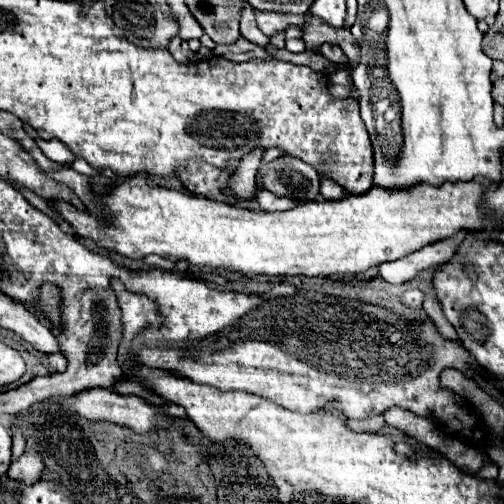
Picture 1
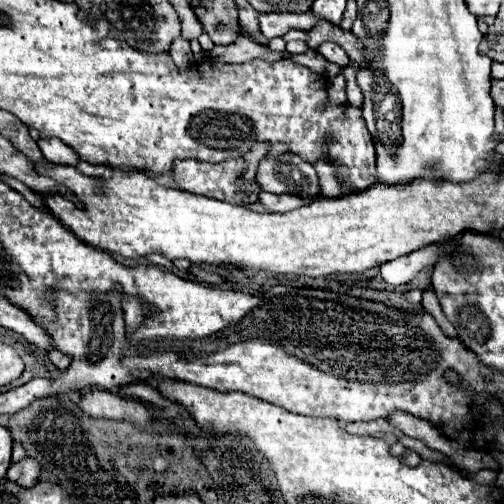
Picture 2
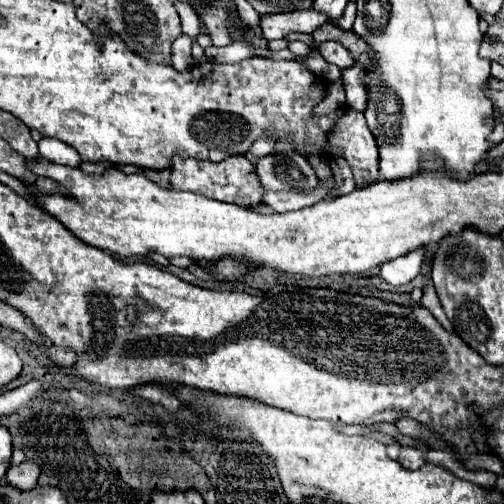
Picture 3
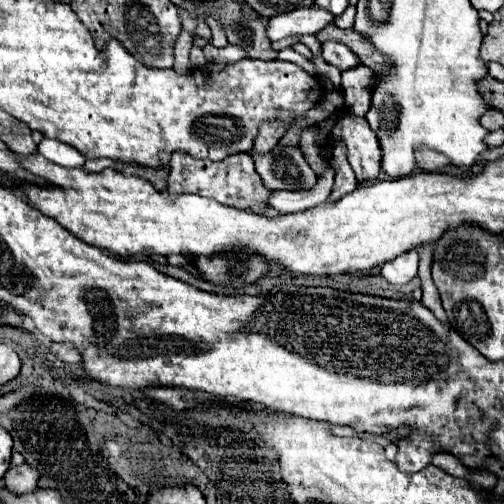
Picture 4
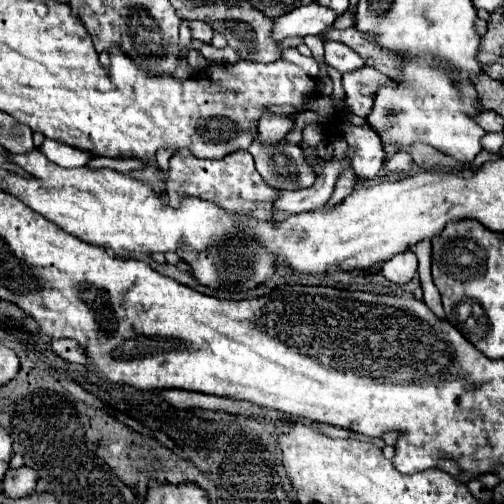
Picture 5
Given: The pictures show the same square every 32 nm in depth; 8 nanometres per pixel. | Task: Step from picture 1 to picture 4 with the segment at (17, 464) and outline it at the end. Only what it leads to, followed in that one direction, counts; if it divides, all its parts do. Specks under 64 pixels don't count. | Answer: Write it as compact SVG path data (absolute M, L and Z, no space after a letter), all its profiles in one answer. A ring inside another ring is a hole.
M22 464L22 466L10 466L10 470L4 474L4 484L6 490L12 494L28 494L32 490L36 490L36 482L38 482L40 474L36 468Z

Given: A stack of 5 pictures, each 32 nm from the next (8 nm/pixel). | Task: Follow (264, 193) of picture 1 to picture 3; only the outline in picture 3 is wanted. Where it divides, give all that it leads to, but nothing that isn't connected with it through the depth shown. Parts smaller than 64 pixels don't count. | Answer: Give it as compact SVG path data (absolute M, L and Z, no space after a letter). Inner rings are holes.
M318 182L314 192L266 192L264 204L270 206L274 212L292 212L314 206L328 196L328 182Z

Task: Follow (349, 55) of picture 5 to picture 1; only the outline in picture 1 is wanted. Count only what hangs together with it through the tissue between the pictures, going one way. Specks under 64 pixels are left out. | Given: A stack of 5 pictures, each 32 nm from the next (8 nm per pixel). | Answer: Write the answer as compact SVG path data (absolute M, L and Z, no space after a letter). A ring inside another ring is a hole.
M322 44L322 46L318 48L318 52L320 52L324 58L328 58L330 62L334 62L334 64L346 64L346 62L348 62L346 54L344 54L342 48L336 46L336 44Z

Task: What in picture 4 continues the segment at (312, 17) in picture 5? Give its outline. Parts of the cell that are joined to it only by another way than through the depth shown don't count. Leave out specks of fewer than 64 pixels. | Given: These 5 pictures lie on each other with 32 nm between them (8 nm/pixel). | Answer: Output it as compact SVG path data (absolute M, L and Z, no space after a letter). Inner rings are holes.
M314 4L308 6L308 8L296 8L292 12L270 18L268 38L270 40L282 40L286 36L318 34L332 20L334 20L332 12L328 12L324 8L318 8Z

